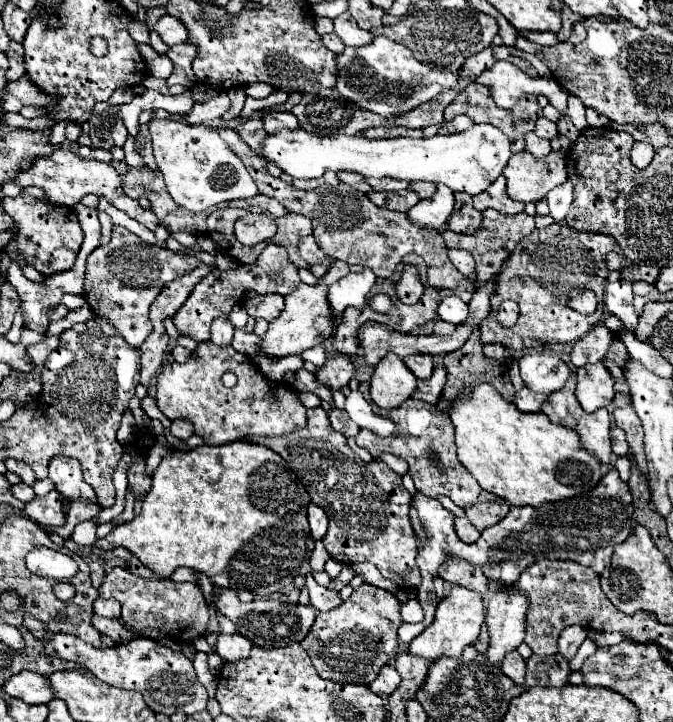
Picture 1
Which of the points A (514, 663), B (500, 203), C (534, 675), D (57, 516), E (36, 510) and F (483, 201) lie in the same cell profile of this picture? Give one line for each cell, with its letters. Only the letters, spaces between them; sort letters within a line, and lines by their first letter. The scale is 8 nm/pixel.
A
B F
C
D E

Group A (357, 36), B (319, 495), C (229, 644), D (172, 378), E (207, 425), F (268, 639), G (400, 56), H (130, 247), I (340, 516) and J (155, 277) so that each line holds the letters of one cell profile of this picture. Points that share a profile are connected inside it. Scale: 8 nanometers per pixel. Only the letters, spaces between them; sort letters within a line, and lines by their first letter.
A
B I
C
D E
F
G
H J

